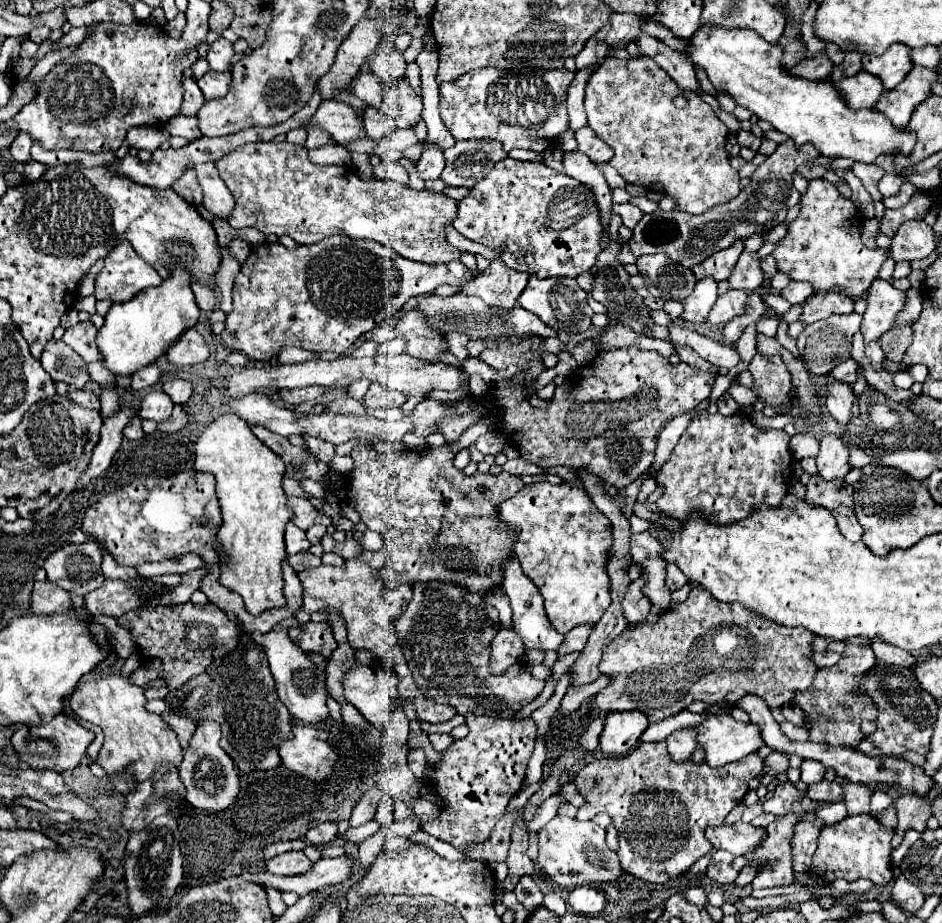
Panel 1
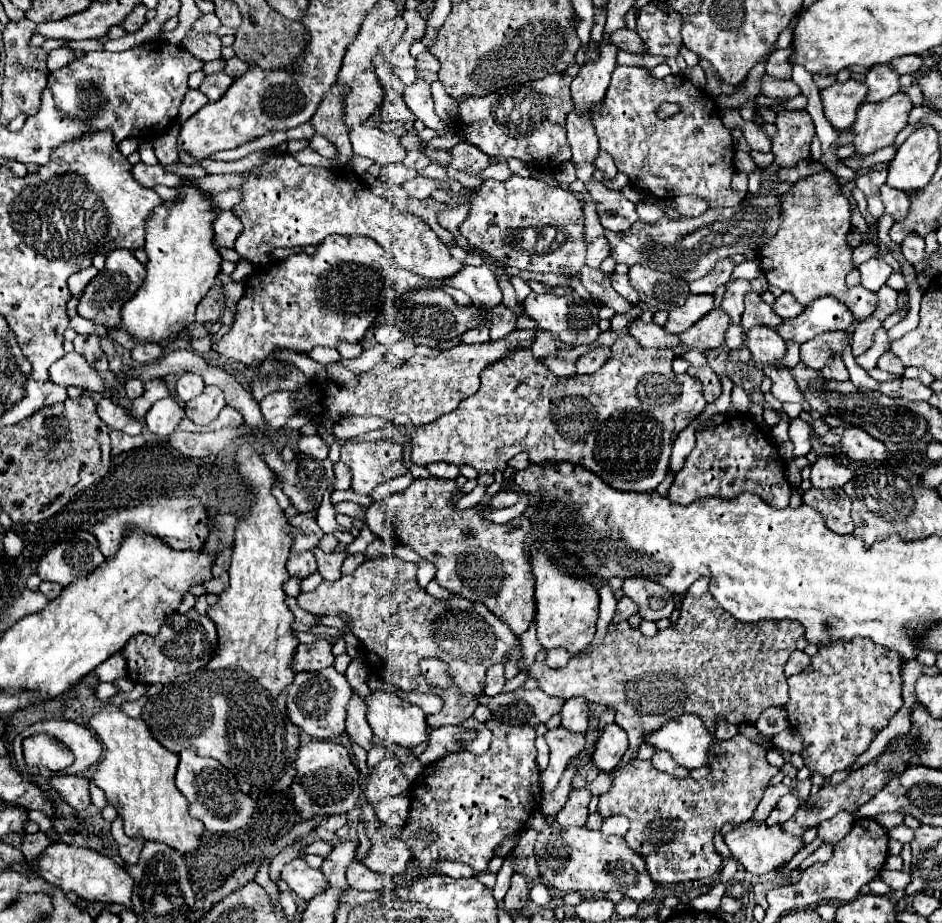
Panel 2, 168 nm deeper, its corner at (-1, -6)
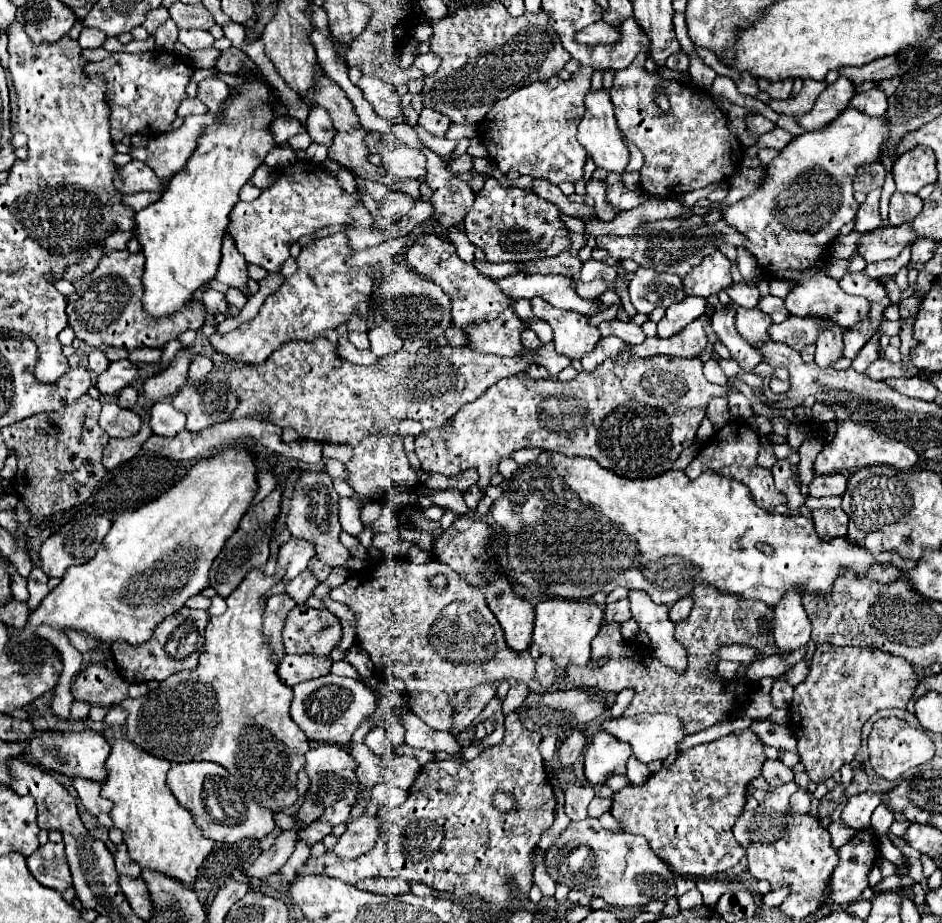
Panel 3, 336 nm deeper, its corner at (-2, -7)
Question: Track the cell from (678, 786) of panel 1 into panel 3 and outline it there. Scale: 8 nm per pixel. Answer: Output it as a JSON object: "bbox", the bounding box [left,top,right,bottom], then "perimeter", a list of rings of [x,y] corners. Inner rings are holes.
{"bbox":[611,731,765,877],"perimeter":[[[749,731],[739,735],[731,733],[713,743],[705,743],[685,749],[677,755],[669,769],[661,769],[645,779],[641,785],[625,785],[613,795],[611,815],[623,823],[623,831],[643,835],[653,849],[653,853],[665,861],[671,873],[681,877],[713,877],[721,871],[735,867],[743,857],[745,849],[735,841],[731,827],[745,807],[745,793],[751,779],[761,777],[761,767],[765,763],[763,743]]]}

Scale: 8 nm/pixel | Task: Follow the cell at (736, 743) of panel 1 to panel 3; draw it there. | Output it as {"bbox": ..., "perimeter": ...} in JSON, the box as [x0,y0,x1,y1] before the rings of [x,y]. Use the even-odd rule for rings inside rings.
{"bbox":[601,715,687,763],"perimeter":[[[635,715],[635,717],[617,717],[617,719],[605,719],[601,725],[603,731],[615,735],[621,741],[627,741],[633,747],[633,755],[643,761],[643,763],[651,763],[651,761],[663,761],[671,755],[679,753],[679,743],[687,737],[687,733],[683,731],[683,721],[675,715]]]}

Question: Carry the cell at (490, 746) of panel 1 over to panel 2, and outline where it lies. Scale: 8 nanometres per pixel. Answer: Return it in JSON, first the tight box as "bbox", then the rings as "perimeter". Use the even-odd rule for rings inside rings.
{"bbox":[380,722,542,876],"perimeter":[[[488,722],[488,728],[492,730],[492,746],[486,754],[476,756],[472,752],[454,752],[444,756],[442,760],[428,764],[420,776],[412,782],[410,798],[410,814],[404,826],[392,828],[386,822],[380,822],[380,828],[390,836],[406,842],[410,850],[410,866],[418,876],[432,876],[440,874],[436,870],[438,862],[450,860],[450,862],[462,862],[470,866],[472,870],[480,872],[488,868],[488,862],[494,858],[496,848],[508,838],[510,834],[516,834],[524,828],[524,822],[538,812],[540,800],[542,800],[542,788],[540,788],[540,770],[536,764],[536,732],[532,726],[510,726],[502,722]]]}

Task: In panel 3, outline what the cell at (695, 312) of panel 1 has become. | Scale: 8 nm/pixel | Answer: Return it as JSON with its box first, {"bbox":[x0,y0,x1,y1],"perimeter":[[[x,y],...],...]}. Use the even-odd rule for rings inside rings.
{"bbox":[657,297,707,337],"perimeter":[[[685,297],[683,301],[671,305],[665,311],[665,317],[659,321],[657,337],[673,337],[687,323],[701,317],[705,313],[705,309],[707,309],[707,303],[703,297]]]}

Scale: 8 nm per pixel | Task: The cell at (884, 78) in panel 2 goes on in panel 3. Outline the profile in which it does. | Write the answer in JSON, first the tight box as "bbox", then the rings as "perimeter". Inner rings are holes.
{"bbox":[851,87,887,115],"perimeter":[[[873,87],[865,93],[855,93],[851,99],[851,105],[867,115],[883,115],[887,111],[887,95],[883,89]]]}

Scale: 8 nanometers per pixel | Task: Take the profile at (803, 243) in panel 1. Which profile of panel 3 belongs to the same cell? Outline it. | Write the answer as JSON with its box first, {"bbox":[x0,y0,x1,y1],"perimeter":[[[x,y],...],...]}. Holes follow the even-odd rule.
{"bbox":[723,107,887,329],"perimeter":[[[847,107],[839,119],[819,131],[807,131],[781,151],[771,165],[761,189],[723,209],[723,219],[747,235],[745,249],[757,259],[761,269],[775,279],[787,279],[793,285],[785,297],[791,315],[823,315],[851,329],[863,321],[869,303],[841,291],[839,281],[825,273],[825,259],[839,229],[857,215],[853,199],[855,171],[865,163],[879,161],[879,147],[887,137],[887,119],[869,117],[859,109]]]}

